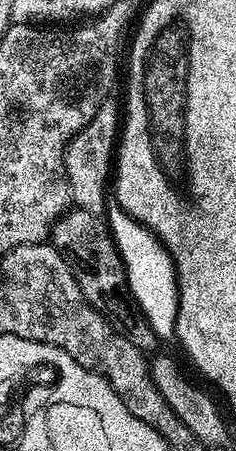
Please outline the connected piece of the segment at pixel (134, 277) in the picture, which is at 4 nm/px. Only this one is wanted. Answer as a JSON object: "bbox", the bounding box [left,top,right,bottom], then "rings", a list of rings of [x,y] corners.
{"bbox":[105,197,178,341],"rings":[[[107,197],[105,215],[107,226],[117,245],[118,254],[125,265],[126,282],[137,305],[144,312],[146,319],[159,341],[173,341],[177,333],[178,320],[178,280],[175,276],[174,261],[166,246],[146,226],[140,225],[134,218],[122,210],[117,197]]]}

